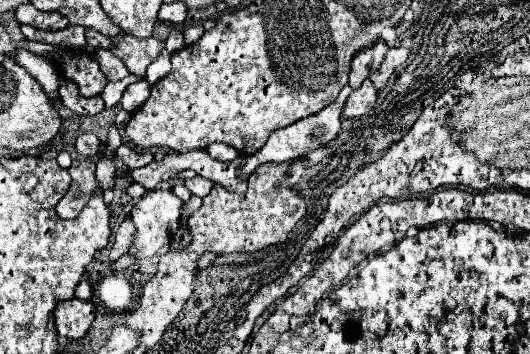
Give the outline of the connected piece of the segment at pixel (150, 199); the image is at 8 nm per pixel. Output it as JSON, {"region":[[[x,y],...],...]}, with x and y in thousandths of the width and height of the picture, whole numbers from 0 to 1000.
{"region":[[[296,531],[296,537],[281,537],[274,554],[266,554],[266,565],[247,588],[247,605],[243,605],[258,655],[251,667],[251,689],[243,695],[240,718],[251,723],[255,734],[285,729],[308,695],[315,695],[323,684],[323,667],[338,644],[338,610],[342,610],[338,599],[342,599],[342,565],[323,537]]]}

